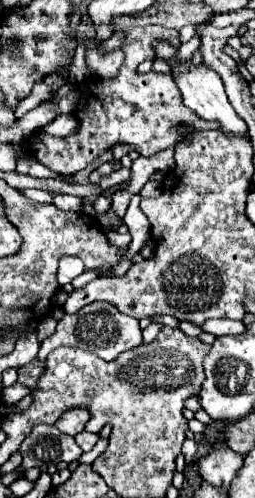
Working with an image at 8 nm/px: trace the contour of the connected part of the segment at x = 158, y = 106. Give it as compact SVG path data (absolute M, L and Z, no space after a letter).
M144 26L144 28L126 28L124 30L124 64L118 70L118 74L112 80L86 80L80 84L82 98L78 102L78 108L74 110L74 116L78 118L80 126L74 134L66 138L50 136L44 132L32 132L28 136L28 150L30 154L58 174L76 174L84 170L96 156L106 152L110 144L124 142L134 146L142 156L152 156L164 148L176 146L178 134L176 126L190 124L194 130L218 130L214 122L206 122L198 118L192 110L186 110L182 102L182 94L178 86L174 86L174 80L170 74L158 74L158 72L146 72L140 74L138 66L146 58L156 58L152 42L154 40L168 40L178 44L178 30L168 30L160 26Z

